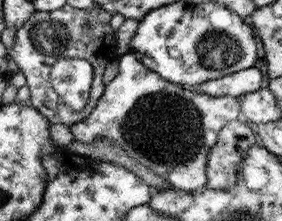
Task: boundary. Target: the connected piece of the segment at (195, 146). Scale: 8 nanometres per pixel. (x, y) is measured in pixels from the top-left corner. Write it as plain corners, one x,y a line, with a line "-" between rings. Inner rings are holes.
125,54
116,59
119,71
116,77
105,85
104,93
92,113
80,124
70,126
74,138
82,143
94,143
98,139
110,139
120,149
150,167
178,190
201,191
208,183
208,153
216,145
220,131
230,122
241,119
239,98
232,96
211,96
183,89
181,84
165,80
158,72
146,68
134,54

